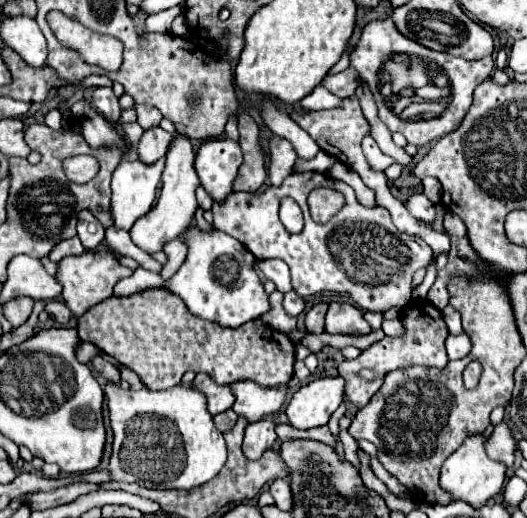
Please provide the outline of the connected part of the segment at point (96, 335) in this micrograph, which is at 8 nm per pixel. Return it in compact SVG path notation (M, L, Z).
M165 288L143 290L131 296L123 296L123 298L111 296L105 302L89 308L79 318L77 328L79 328L81 340L93 342L99 350L115 358L121 366L131 368L149 390L167 390L167 388L177 386L181 382L181 376L187 370L205 372L219 384L231 384L237 380L253 380L253 382L259 382L261 386L271 386L271 384L277 386L277 384L289 382L289 378L293 376L295 346L289 340L289 336L279 334L277 330L271 330L259 320L247 322L239 328L223 328L215 322L201 320L197 316L191 316L183 300Z

